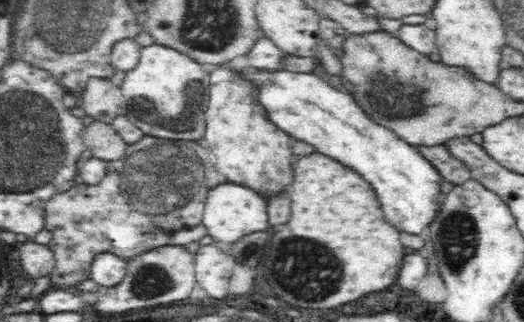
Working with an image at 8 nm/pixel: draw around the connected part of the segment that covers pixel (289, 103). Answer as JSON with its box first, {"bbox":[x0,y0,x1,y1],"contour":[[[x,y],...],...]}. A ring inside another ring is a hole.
{"bbox":[236,69,444,235],"contour":[[[258,69],[252,71],[236,71],[240,79],[252,84],[257,89],[258,106],[264,108],[266,119],[270,120],[279,130],[290,134],[294,141],[306,141],[315,147],[319,154],[326,155],[332,160],[354,170],[362,180],[372,186],[380,207],[384,211],[386,221],[412,235],[424,234],[429,225],[436,219],[441,208],[440,185],[444,181],[440,172],[418,150],[417,146],[400,139],[392,130],[376,123],[358,106],[352,95],[341,89],[333,88],[312,72],[290,72],[286,69]]]}

